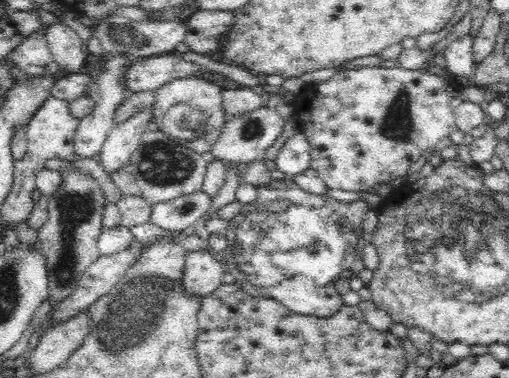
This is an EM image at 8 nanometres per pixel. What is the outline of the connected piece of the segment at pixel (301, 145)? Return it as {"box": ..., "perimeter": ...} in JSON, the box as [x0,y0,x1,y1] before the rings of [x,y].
{"box":[274,131,310,177],"perimeter":[[[299,131],[288,137],[274,159],[279,171],[287,177],[301,175],[310,168],[310,143],[307,136]]]}

